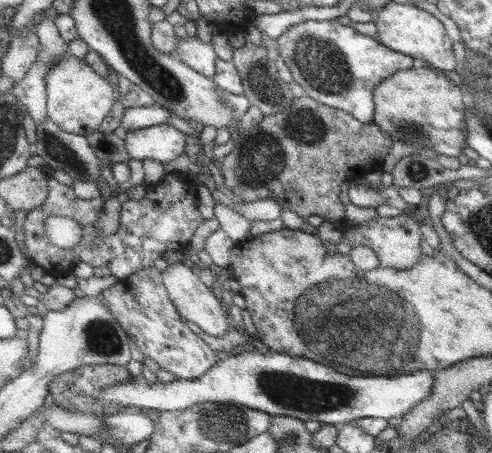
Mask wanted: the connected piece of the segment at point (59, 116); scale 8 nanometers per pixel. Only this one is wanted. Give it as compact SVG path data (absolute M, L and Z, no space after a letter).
M70 54L60 59L48 79L49 94L49 119L58 126L60 130L70 134L88 136L103 124L111 114L110 108L115 104L114 90L108 80L96 74L85 62L85 59L76 58Z

